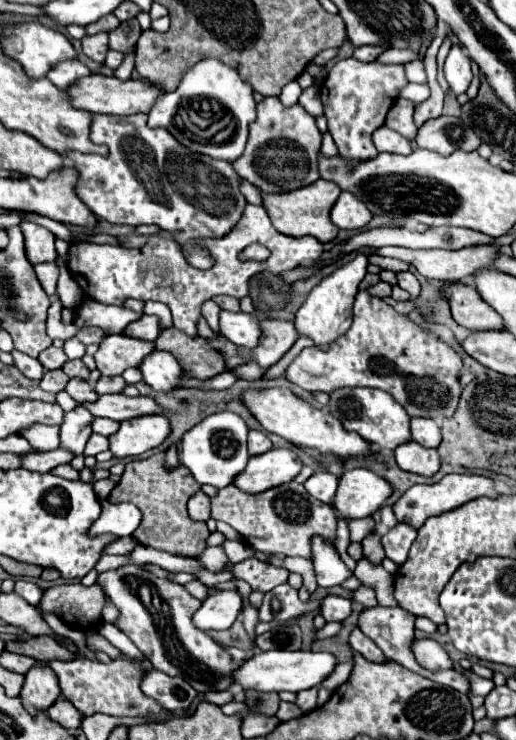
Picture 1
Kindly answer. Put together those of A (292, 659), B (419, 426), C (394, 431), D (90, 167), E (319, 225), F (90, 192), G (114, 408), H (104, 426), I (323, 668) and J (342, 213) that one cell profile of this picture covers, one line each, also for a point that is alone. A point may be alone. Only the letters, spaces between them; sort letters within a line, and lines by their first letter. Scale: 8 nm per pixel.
A I
B
C
D F
E
G
H
J

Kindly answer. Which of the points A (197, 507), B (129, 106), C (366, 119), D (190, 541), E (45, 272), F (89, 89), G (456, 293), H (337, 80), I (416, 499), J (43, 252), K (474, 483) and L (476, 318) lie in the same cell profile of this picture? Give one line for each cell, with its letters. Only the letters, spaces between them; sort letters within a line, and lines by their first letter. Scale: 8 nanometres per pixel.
A
B F
C H
D
E
G L
I K
J

